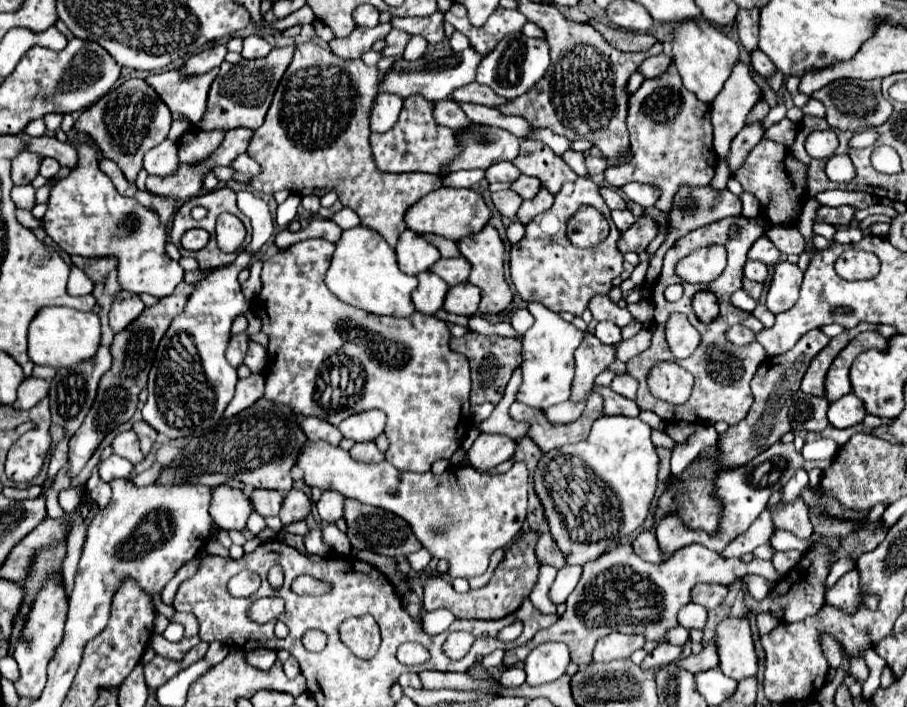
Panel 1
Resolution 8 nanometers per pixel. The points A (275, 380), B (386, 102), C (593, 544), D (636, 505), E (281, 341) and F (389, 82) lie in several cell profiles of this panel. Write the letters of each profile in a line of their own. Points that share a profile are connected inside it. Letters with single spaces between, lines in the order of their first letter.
A E
B
C D
F

